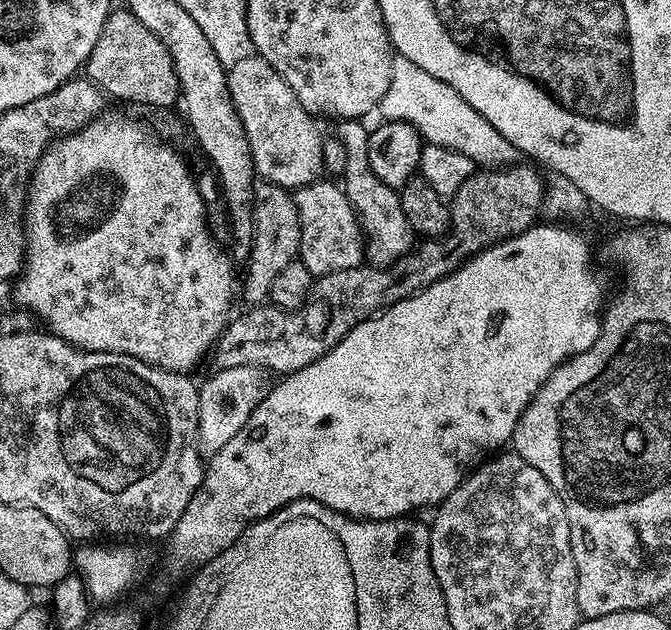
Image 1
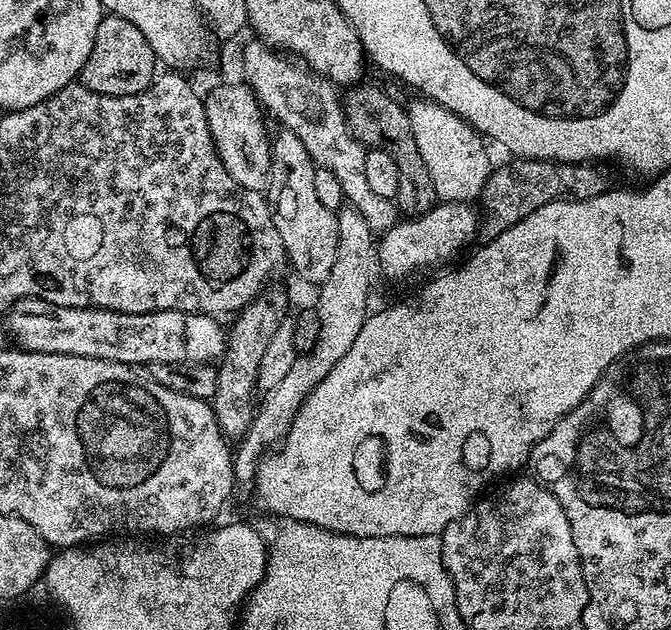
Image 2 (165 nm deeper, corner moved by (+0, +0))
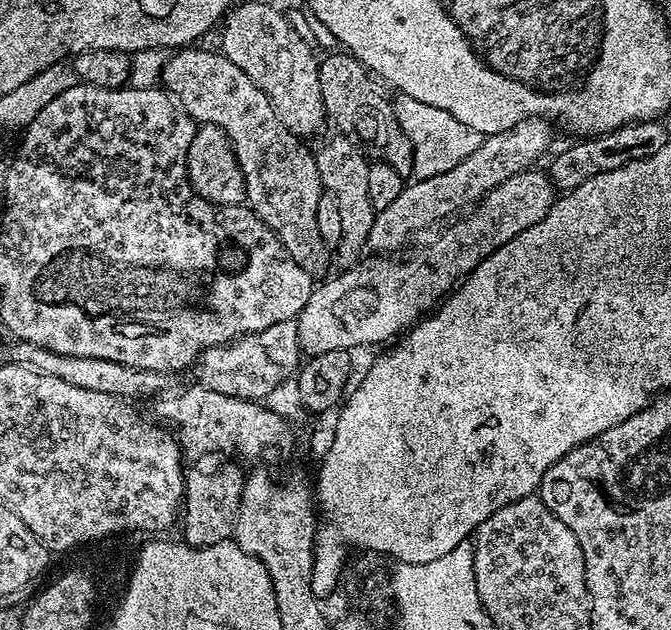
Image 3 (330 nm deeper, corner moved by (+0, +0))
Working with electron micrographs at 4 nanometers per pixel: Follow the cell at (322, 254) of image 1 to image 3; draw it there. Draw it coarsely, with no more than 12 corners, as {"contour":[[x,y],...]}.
{"contour":[[219,50],[167,57],[162,84],[232,142],[246,204],[313,278],[315,155]]}

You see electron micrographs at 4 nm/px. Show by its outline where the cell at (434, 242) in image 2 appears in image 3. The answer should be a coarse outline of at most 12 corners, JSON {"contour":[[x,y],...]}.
{"contour":[[512,175],[406,264],[363,259],[311,292],[305,355],[403,333],[556,190]]}

